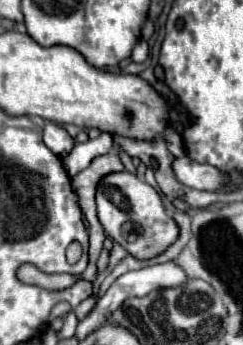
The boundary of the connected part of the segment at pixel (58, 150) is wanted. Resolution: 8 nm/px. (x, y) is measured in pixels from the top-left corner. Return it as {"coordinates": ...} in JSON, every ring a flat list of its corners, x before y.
{"coordinates":[[53,122,45,124,45,128,43,128,43,142,59,158,65,158,73,150,73,146,75,146,75,140,65,132,65,128,61,128,59,124,53,124]]}

